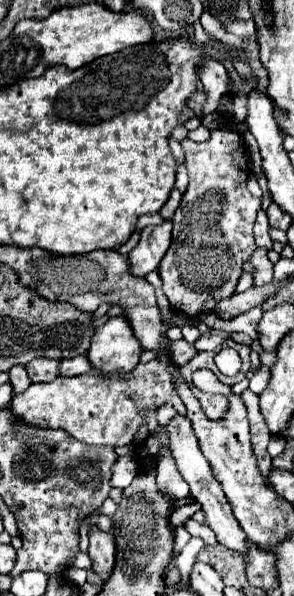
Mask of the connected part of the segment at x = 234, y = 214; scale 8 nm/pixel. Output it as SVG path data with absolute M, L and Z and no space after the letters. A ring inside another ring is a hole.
M231 125L213 129L211 139L205 143L183 139L181 147L185 151L189 185L171 217L173 241L157 271L169 303L177 311L195 317L211 297L229 297L233 293L243 273L241 265L255 251L253 225L261 209L261 199L253 197L245 187L251 171L249 157L241 133ZM205 193L217 193L217 197Z

